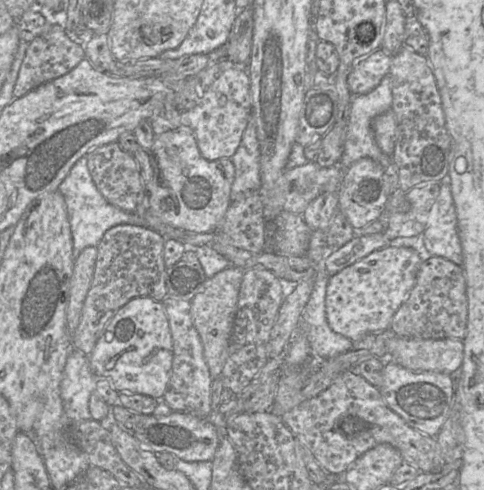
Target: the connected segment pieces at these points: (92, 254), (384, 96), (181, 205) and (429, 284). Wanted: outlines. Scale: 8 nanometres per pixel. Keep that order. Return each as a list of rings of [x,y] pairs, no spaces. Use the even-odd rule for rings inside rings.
[[[90,246],[75,259],[67,306],[67,325],[71,335],[80,323],[84,301],[93,280],[97,255],[97,246]]]
[[[389,72],[383,77],[379,85],[372,91],[366,94],[354,95],[352,97],[350,103],[348,125],[346,128],[344,150],[339,161],[339,164],[343,169],[347,169],[354,162],[364,157],[369,157],[379,162],[383,168],[386,168],[391,163],[393,163],[391,156],[384,154],[377,146],[371,129],[371,122],[373,118],[383,112],[390,110],[392,101],[393,97]]]
[[[178,128],[160,135],[154,134],[150,154],[154,178],[147,193],[147,208],[163,222],[184,232],[212,232],[223,220],[230,204],[231,190],[235,179],[235,167],[230,158],[209,161],[205,159],[197,146],[193,133],[189,128]]]
[[[426,255],[417,273],[416,282],[406,300],[392,318],[390,328],[400,337],[416,339],[454,338],[463,340],[467,334],[468,299],[465,273],[461,265],[436,255]]]

